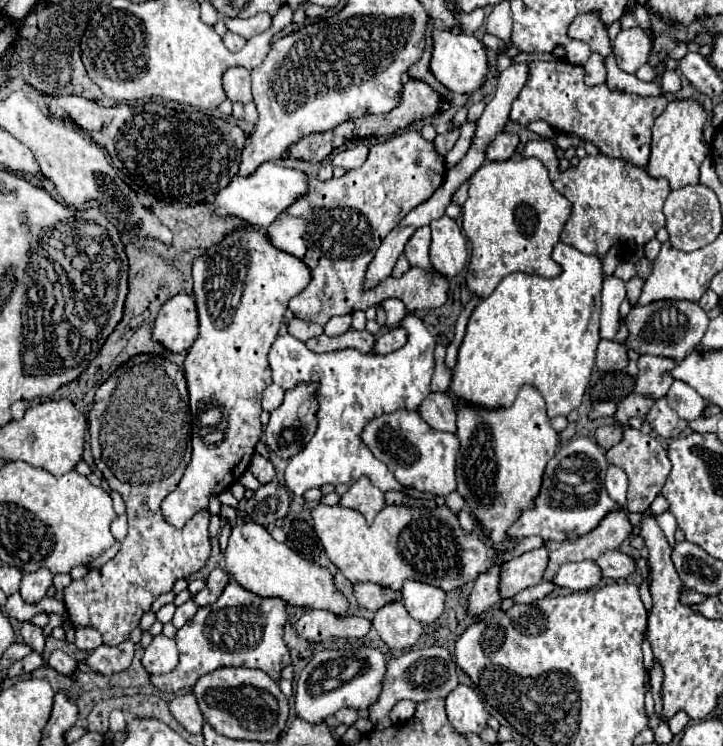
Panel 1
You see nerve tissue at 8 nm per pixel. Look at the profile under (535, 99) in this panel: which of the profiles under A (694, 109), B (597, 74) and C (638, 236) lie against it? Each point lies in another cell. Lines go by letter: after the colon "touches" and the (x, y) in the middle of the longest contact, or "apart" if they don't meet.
A: touches (651, 133)
B: touches (584, 81)
C: touches (622, 160)

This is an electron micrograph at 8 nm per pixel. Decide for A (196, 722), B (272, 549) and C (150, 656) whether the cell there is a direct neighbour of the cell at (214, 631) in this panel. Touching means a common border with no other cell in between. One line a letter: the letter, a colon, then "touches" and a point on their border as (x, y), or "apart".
A: touches (182, 690)
B: touches (257, 594)
C: touches (177, 662)

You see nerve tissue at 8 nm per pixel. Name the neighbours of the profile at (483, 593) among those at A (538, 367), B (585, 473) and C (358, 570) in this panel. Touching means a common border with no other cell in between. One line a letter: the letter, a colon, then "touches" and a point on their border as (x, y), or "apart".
A: apart
B: apart
C: touches (484, 573)

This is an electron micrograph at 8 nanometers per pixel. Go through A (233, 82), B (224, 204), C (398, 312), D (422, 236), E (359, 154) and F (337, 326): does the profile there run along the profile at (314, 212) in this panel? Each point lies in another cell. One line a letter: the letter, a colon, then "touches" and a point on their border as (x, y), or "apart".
A: apart
B: touches (290, 203)
C: touches (396, 298)
D: touches (423, 269)
E: touches (362, 163)
F: touches (335, 316)

